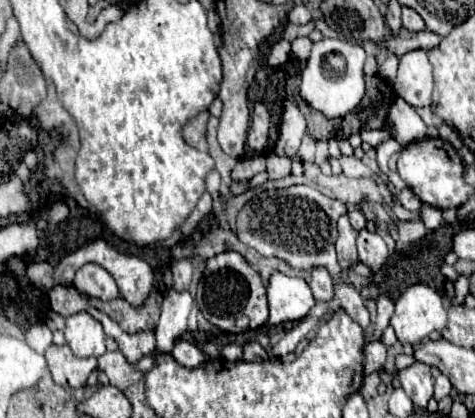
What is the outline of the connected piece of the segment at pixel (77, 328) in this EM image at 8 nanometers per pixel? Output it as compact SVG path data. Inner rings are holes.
M87 311L67 317L65 339L77 357L101 357L105 353L103 327Z

